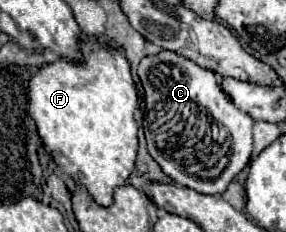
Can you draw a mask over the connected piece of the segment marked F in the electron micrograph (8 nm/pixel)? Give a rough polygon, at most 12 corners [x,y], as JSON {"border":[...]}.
{"border":[[82,47],[30,79],[60,171],[108,207],[134,171],[130,63]]}

